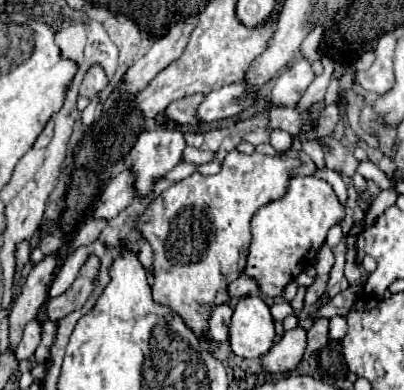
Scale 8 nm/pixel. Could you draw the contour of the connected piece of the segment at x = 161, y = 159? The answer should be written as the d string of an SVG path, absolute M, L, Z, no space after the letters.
M158 127L154 131L140 133L126 165L136 171L136 193L148 195L158 177L180 163L184 151L184 135L176 129Z

